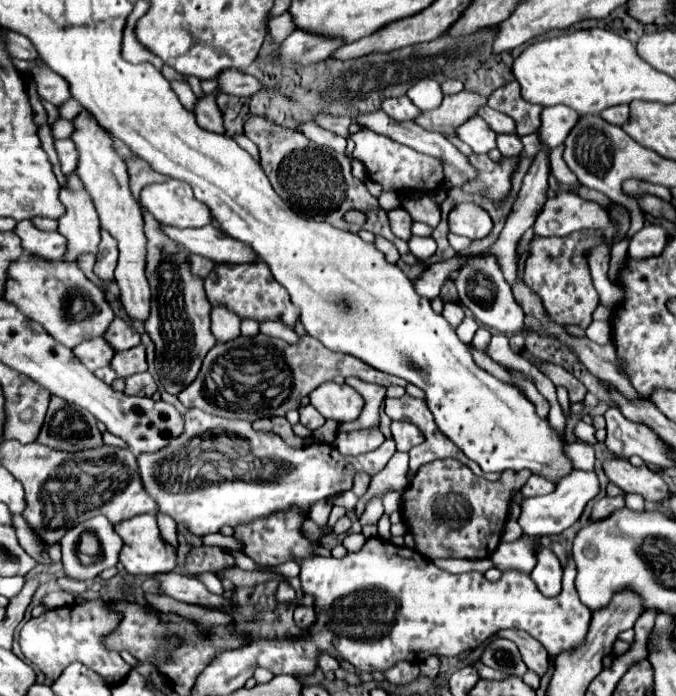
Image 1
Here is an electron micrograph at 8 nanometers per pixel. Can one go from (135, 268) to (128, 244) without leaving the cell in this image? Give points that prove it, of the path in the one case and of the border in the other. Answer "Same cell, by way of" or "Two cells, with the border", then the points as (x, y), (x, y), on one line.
Same cell, by way of (139, 264)

